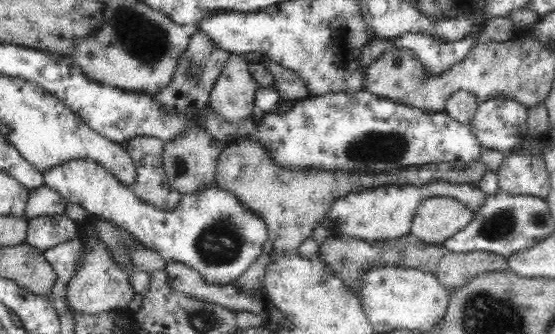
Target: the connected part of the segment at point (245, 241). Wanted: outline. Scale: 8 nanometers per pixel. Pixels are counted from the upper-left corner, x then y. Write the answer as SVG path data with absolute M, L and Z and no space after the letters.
M79 158L79 160L69 160L63 164L57 164L43 174L44 185L55 190L65 202L83 206L91 216L103 218L120 226L140 244L158 252L159 256L169 264L179 262L195 269L203 275L205 283L226 285L235 282L253 262L263 256L263 246L269 239L265 221L243 206L235 195L220 188L215 182L197 194L181 194L178 208L175 208L175 211L163 211L143 203L129 186L122 184L90 158L85 158L85 160Z

